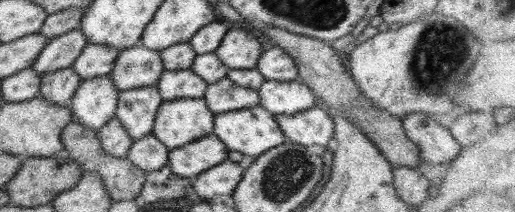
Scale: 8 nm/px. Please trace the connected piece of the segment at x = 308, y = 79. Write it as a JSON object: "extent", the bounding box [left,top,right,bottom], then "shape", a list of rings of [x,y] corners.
{"extent":[261,26,423,168],"shape":[[[272,26],[268,29],[263,28],[261,31],[270,37],[270,41],[275,46],[284,49],[292,57],[299,73],[299,81],[306,84],[315,97],[320,97],[321,101],[326,101],[330,105],[329,110],[348,116],[348,120],[352,120],[356,126],[360,126],[360,130],[370,137],[370,140],[376,144],[382,155],[392,165],[413,168],[418,167],[423,162],[420,148],[408,139],[401,118],[388,115],[386,111],[380,111],[378,107],[374,107],[368,99],[361,95],[348,67],[342,64],[340,57],[336,55],[336,50],[332,48],[330,43],[298,35],[280,27]]]}

